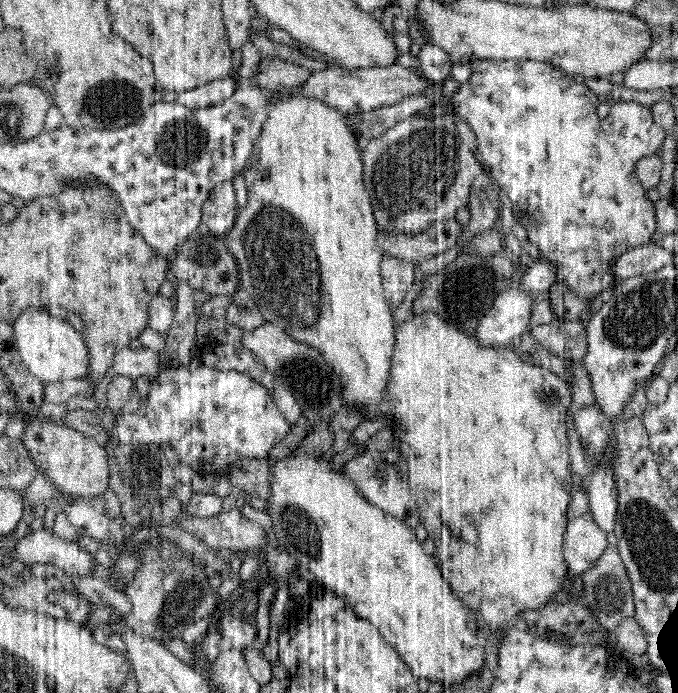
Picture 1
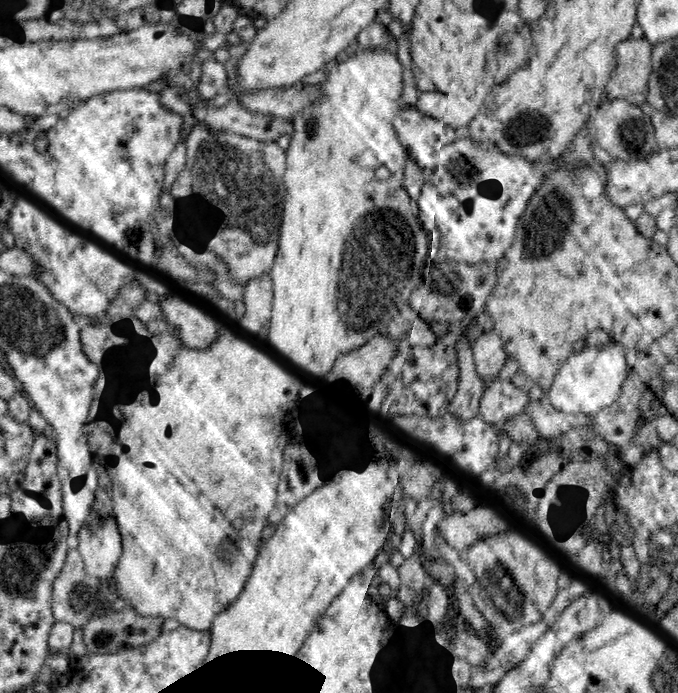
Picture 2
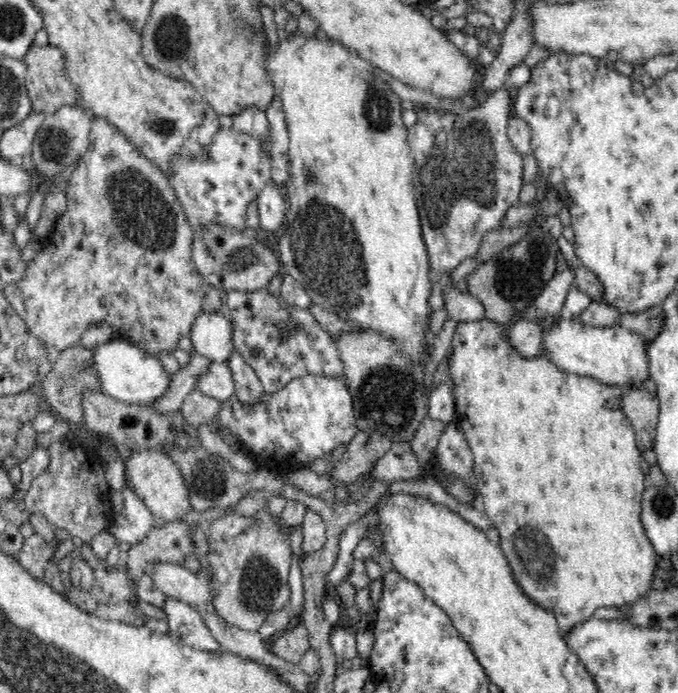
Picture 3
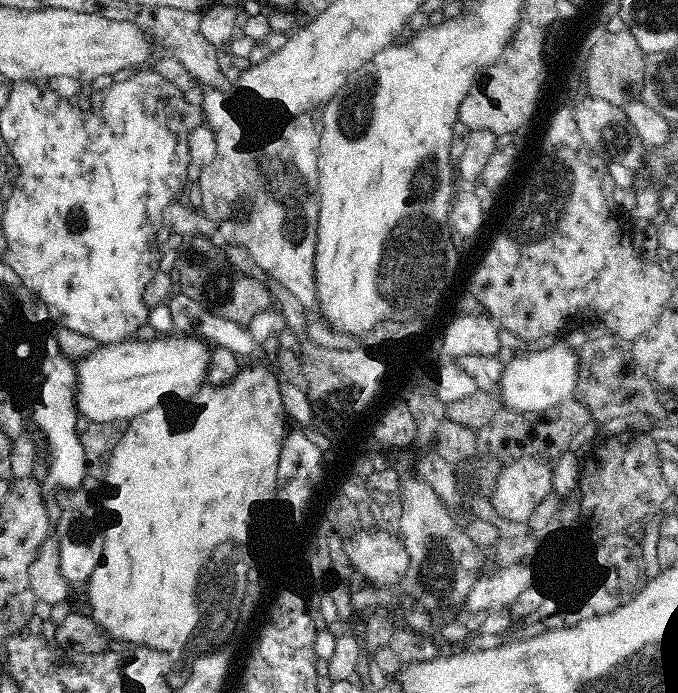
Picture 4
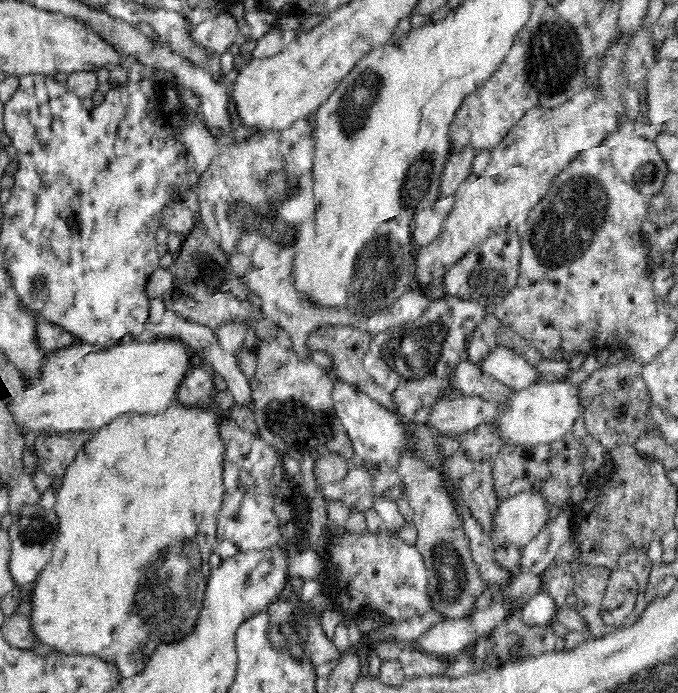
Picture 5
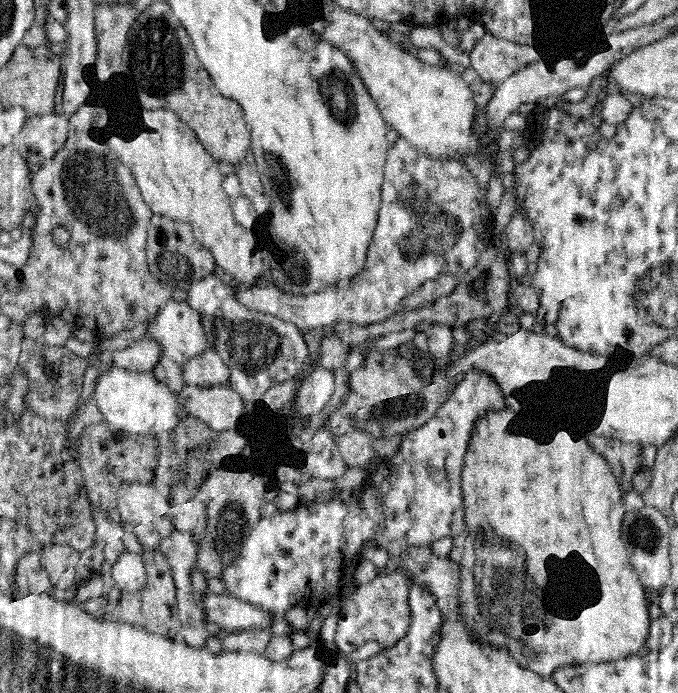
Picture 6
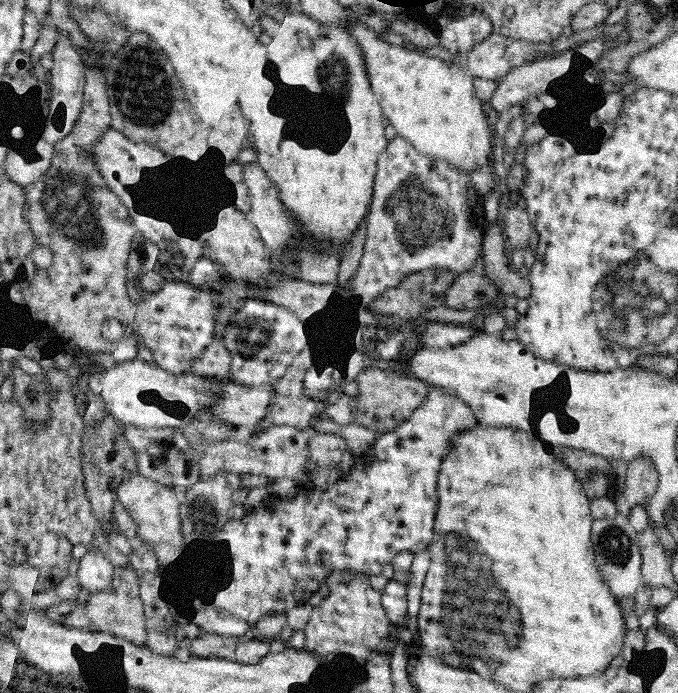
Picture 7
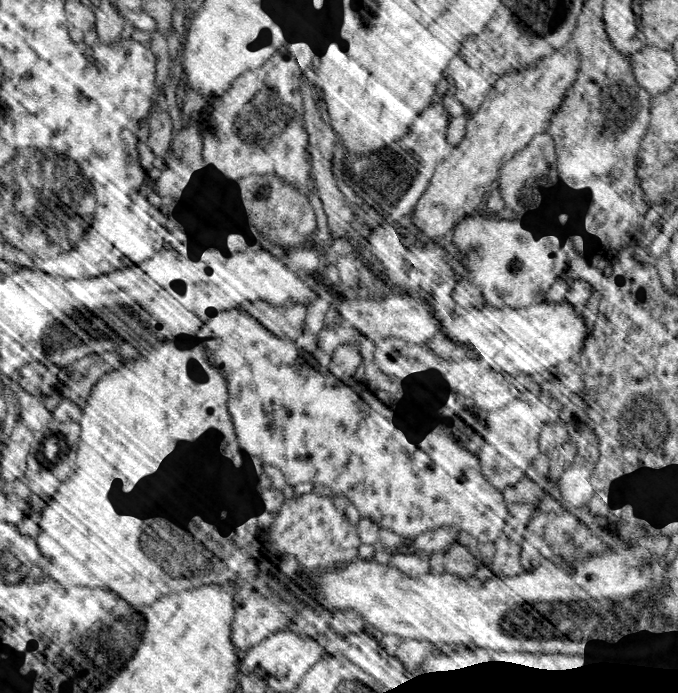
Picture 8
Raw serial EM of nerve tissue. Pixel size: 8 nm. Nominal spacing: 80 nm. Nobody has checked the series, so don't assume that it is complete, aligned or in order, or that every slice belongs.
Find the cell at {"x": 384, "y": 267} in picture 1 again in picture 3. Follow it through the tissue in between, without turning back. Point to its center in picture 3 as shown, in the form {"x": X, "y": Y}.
{"x": 462, "y": 307}

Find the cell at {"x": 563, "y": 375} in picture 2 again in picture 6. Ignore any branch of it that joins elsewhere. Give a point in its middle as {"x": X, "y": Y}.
{"x": 137, "y": 403}

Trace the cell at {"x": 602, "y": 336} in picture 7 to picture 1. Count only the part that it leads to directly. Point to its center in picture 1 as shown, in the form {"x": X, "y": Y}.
{"x": 573, "y": 181}

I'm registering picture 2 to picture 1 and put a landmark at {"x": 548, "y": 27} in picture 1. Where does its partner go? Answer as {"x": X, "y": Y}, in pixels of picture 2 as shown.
{"x": 90, "y": 55}

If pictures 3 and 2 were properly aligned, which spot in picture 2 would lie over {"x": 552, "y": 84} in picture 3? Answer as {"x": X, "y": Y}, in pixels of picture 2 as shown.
{"x": 130, "y": 123}

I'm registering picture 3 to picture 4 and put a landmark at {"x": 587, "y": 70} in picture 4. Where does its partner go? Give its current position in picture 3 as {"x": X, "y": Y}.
{"x": 75, "y": 82}

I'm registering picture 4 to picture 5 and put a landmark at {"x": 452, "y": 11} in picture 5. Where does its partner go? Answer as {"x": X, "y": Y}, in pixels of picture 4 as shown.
{"x": 452, "y": 4}

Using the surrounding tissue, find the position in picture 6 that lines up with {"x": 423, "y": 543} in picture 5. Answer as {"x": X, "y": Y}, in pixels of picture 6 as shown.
{"x": 252, "y": 519}

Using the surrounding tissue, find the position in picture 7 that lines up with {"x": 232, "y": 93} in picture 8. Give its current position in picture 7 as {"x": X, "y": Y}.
{"x": 450, "y": 188}

